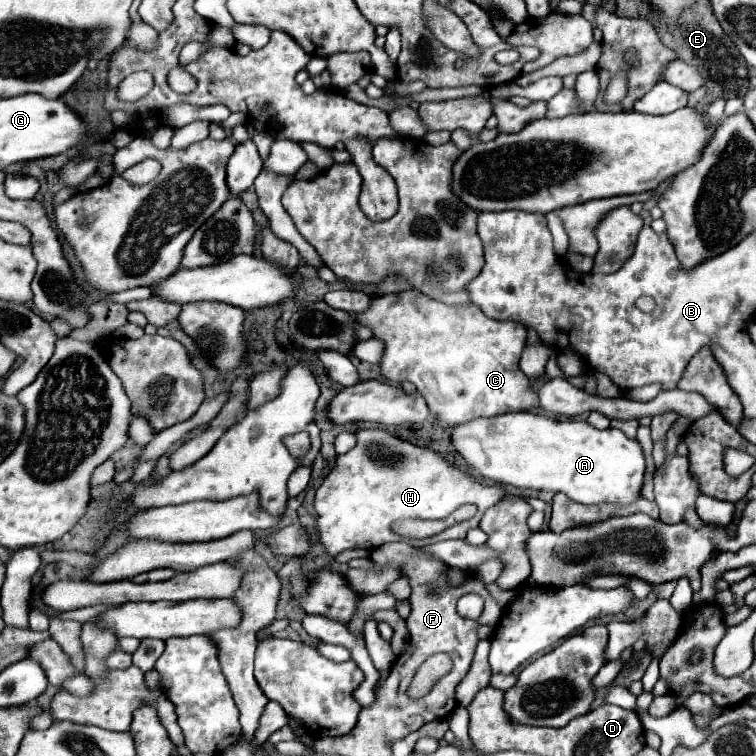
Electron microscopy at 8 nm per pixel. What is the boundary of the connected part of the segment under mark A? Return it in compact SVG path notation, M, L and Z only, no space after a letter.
M512 412L460 424L452 434L452 442L456 452L464 458L466 466L486 480L516 488L564 492L574 502L586 506L602 502L630 504L640 494L644 484L646 460L640 444L620 430L598 430L588 422L558 422L532 412Z

